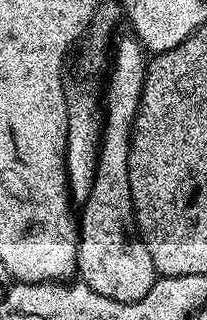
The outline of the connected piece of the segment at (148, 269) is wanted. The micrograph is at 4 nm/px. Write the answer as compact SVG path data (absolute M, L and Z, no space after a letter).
M126 37L115 47L115 64L111 67L111 76L107 79L107 103L105 99L105 114L102 116L102 136L99 140L99 160L93 177L93 187L89 189L89 197L81 205L83 212L78 212L77 226L79 229L79 248L77 249L77 257L75 258L75 266L77 275L82 282L89 285L89 289L97 289L97 293L102 293L104 297L113 297L113 301L121 301L122 303L132 303L133 301L141 301L141 297L145 297L145 293L149 293L149 289L153 289L157 278L157 272L153 265L153 257L149 257L149 249L144 245L142 239L133 234L133 212L131 209L131 190L129 189L129 149L131 148L131 127L135 123L135 115L139 111L139 97L143 92L143 81L147 72L149 62L148 52L144 51L143 46L139 44L138 39L134 37Z

